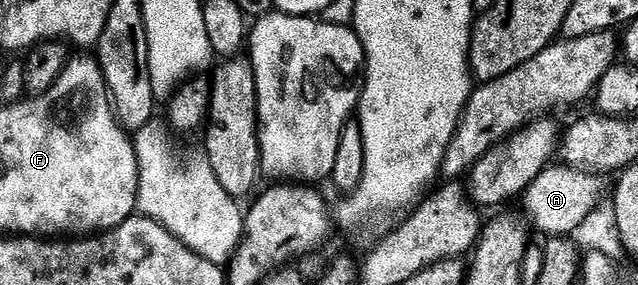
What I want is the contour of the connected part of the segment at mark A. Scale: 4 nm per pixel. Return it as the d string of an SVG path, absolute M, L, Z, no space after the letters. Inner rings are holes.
M556 162L544 168L522 197L522 203L528 207L527 215L535 231L537 228L538 231L544 232L545 237L575 233L576 228L586 221L591 212L601 207L604 184L600 180L603 179L597 173L586 172L583 168L570 168L563 162Z

